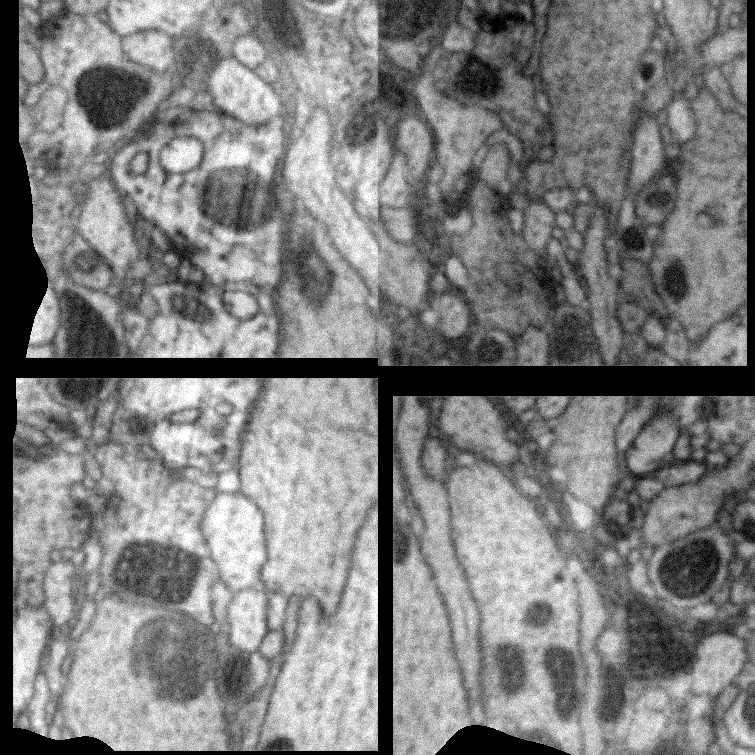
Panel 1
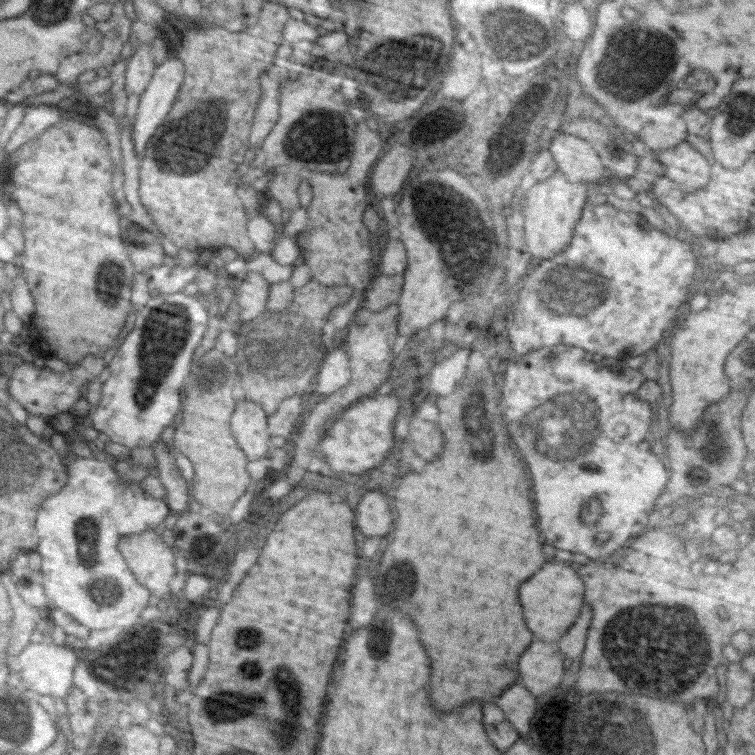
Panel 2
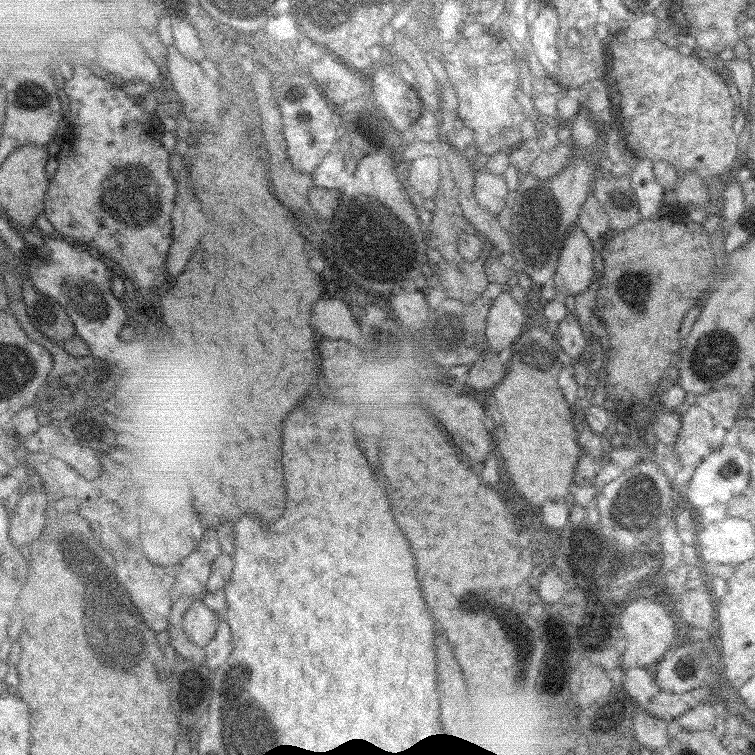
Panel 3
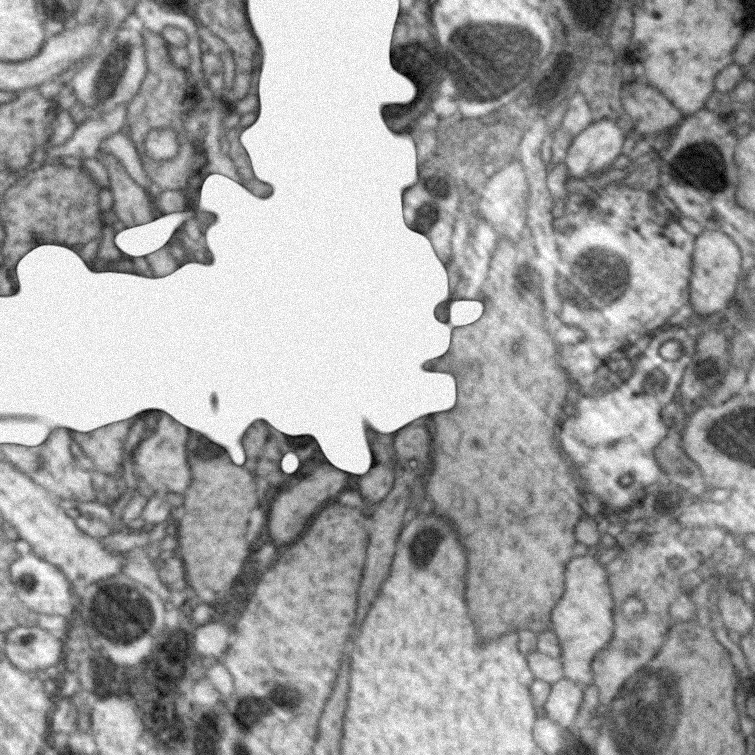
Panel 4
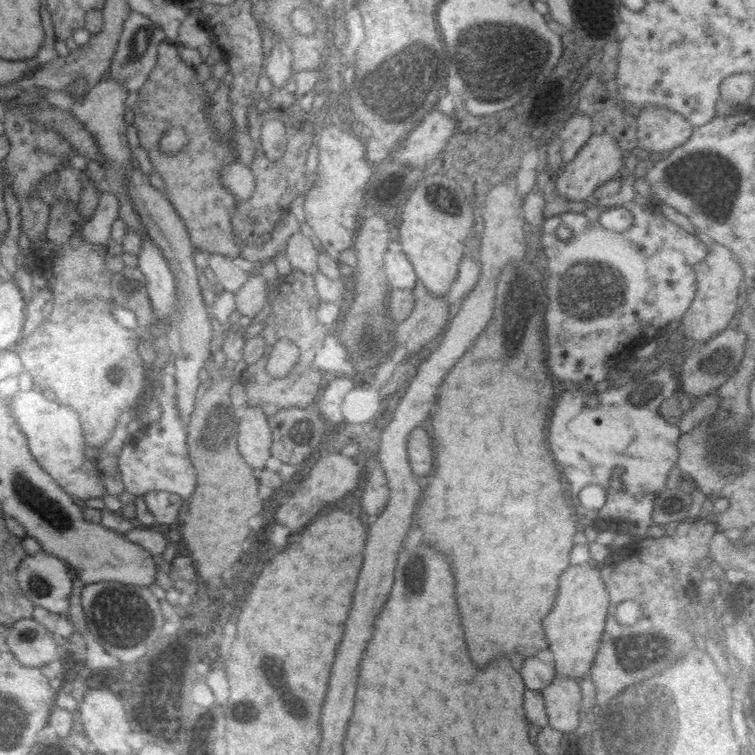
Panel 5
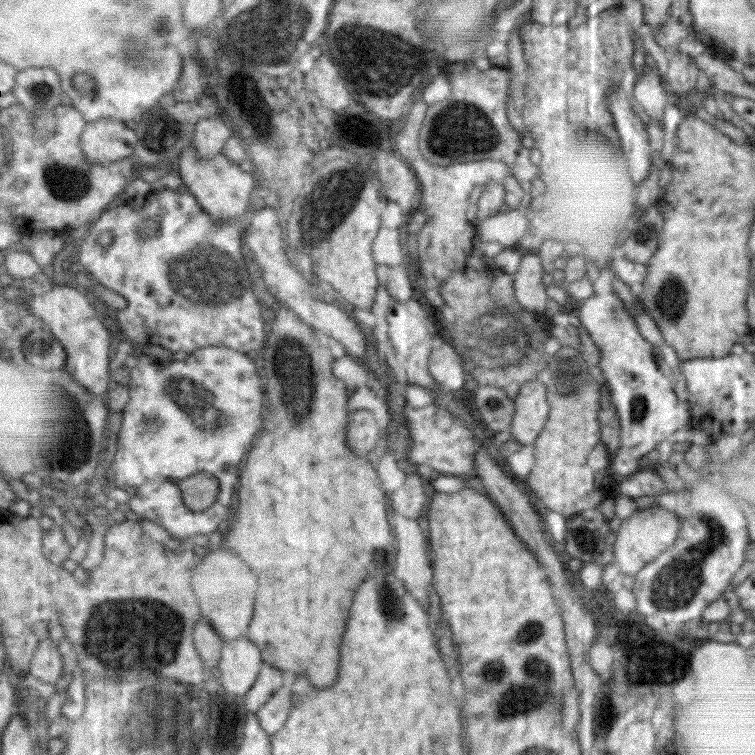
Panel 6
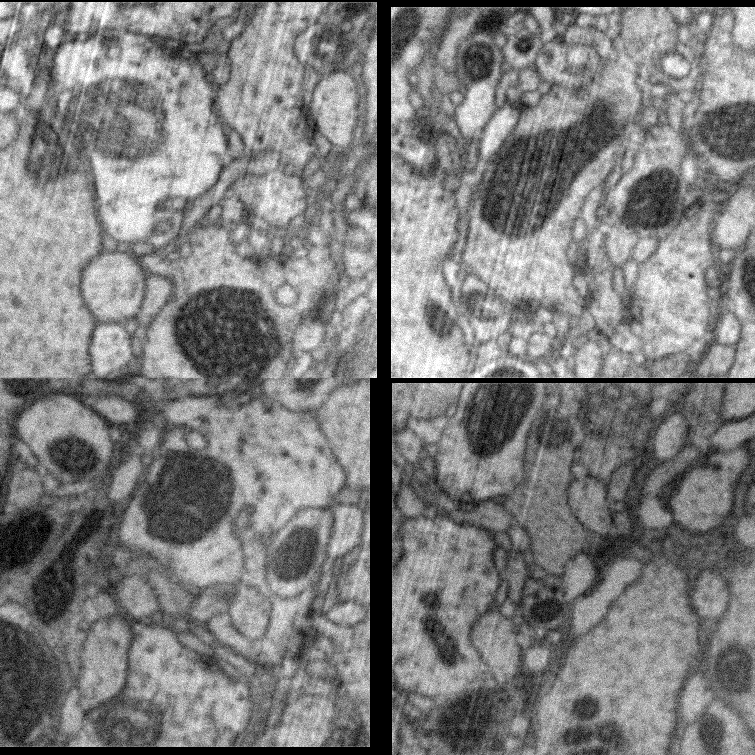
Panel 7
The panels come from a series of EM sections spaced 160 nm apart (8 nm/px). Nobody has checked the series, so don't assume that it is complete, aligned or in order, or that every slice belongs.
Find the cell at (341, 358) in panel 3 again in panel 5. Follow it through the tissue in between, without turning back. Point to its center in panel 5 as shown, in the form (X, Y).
(420, 448)

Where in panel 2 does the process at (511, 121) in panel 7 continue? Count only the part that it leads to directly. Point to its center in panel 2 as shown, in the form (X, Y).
(155, 105)

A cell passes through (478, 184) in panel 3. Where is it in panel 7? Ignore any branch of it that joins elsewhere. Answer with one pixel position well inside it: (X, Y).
(589, 357)

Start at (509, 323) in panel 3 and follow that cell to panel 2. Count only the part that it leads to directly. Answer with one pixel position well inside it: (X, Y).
(249, 423)

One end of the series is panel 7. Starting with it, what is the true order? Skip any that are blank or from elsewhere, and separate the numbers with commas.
7, 2, 6, 1, 5, 4, 3

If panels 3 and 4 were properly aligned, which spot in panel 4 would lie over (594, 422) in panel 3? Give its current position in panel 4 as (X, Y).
(156, 524)

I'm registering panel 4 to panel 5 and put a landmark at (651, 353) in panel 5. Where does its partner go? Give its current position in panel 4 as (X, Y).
(650, 348)

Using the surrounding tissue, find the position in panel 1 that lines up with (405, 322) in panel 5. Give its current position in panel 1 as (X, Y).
(385, 238)

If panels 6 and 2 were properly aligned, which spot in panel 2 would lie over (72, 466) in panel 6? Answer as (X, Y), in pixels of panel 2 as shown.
(707, 472)

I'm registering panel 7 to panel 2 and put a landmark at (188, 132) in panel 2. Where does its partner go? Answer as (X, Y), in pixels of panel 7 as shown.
(520, 199)

